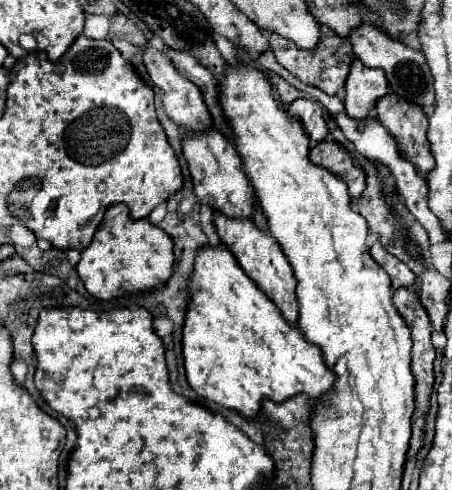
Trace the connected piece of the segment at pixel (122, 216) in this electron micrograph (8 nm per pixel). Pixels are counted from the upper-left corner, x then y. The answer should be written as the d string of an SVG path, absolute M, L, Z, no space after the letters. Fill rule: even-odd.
M117 203L105 211L91 245L81 251L81 261L75 269L85 289L93 297L105 301L125 291L157 289L165 285L173 273L173 241L149 219L131 219L127 205Z

